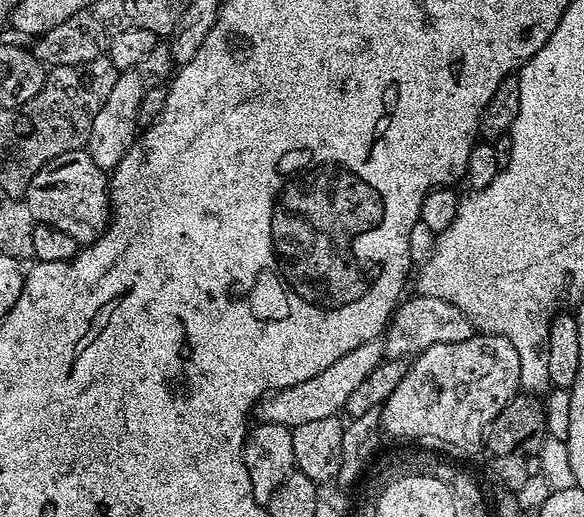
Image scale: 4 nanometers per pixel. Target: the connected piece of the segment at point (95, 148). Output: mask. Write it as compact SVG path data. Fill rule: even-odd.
M158 46L141 64L118 73L110 95L103 102L98 115L95 116L91 126L91 136L86 146L94 162L104 171L107 172L116 167L126 151L136 143L139 130L138 110L139 104L142 103L142 96L153 83L166 81L172 75L171 64L173 64L173 58L168 47Z

